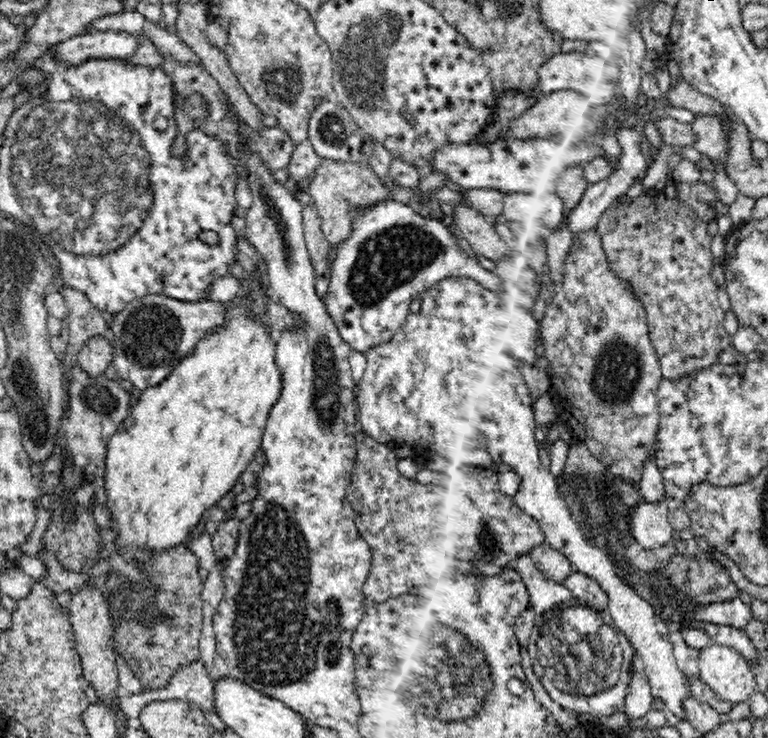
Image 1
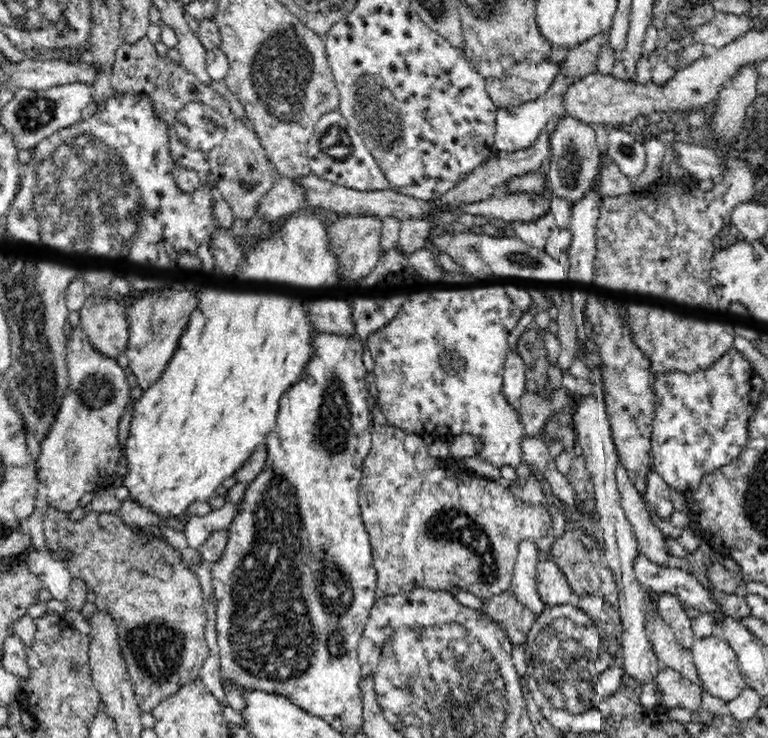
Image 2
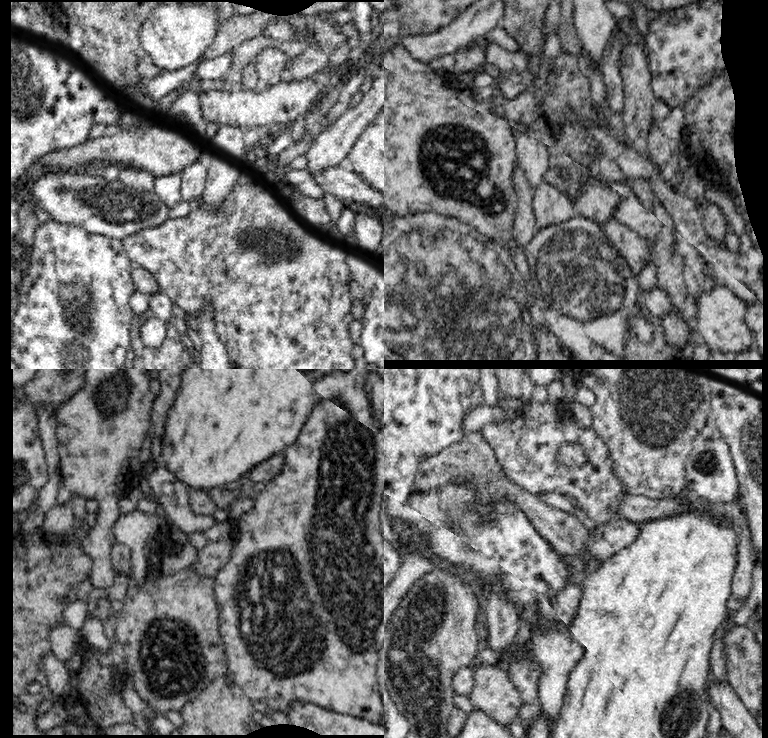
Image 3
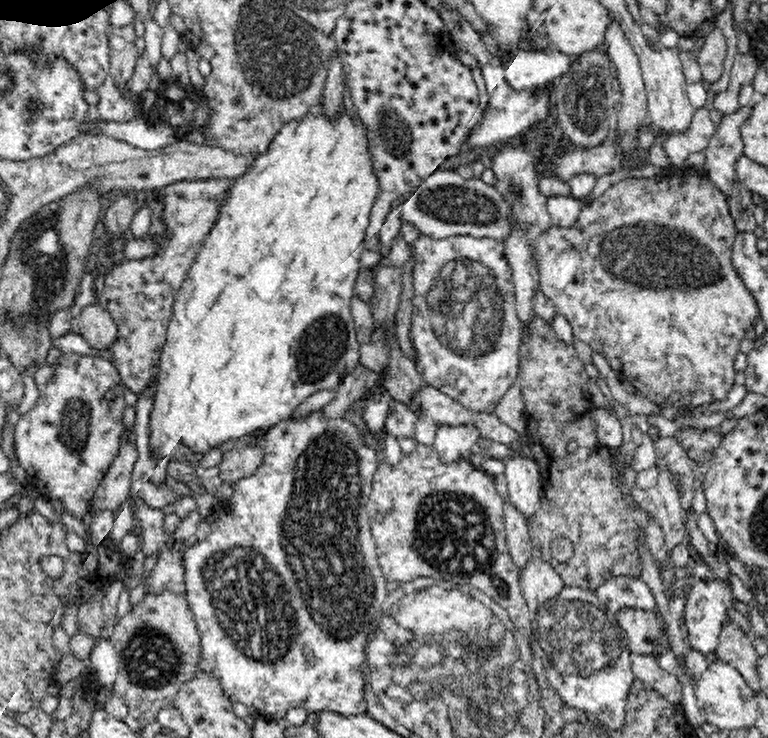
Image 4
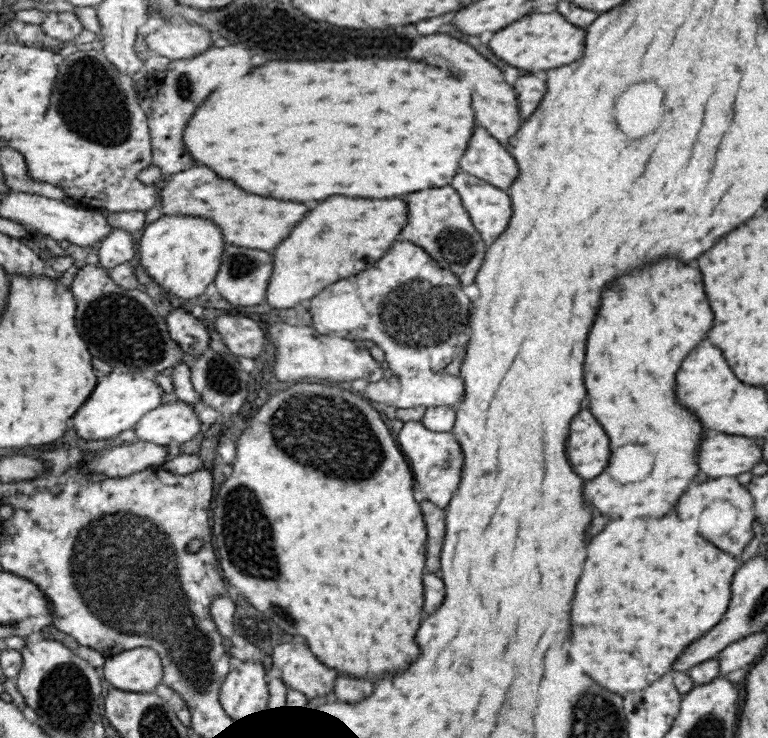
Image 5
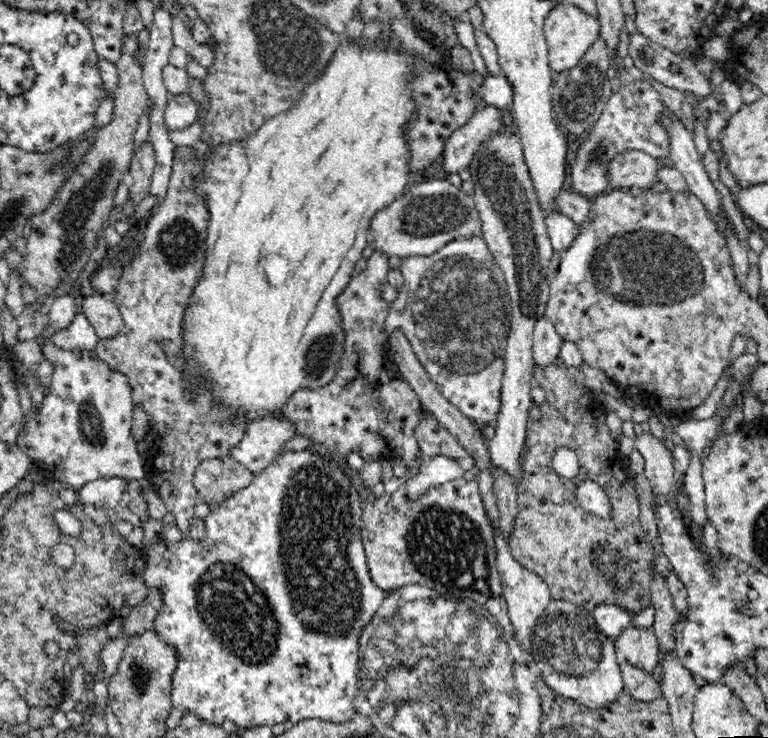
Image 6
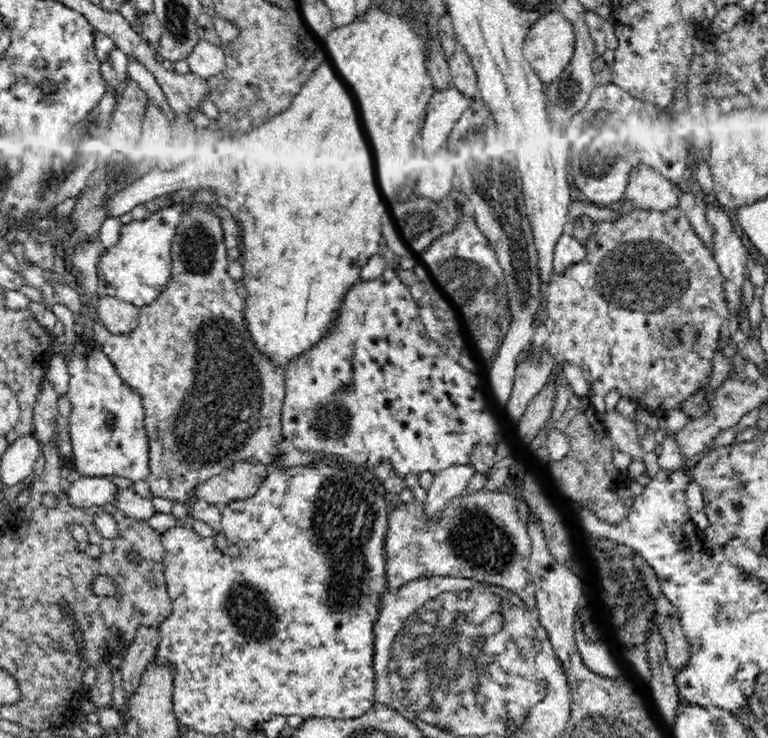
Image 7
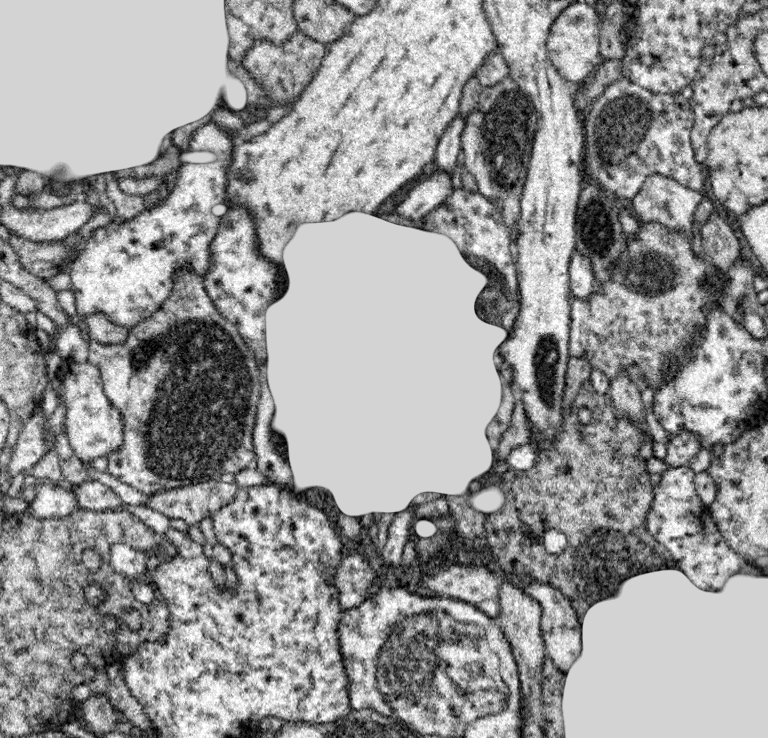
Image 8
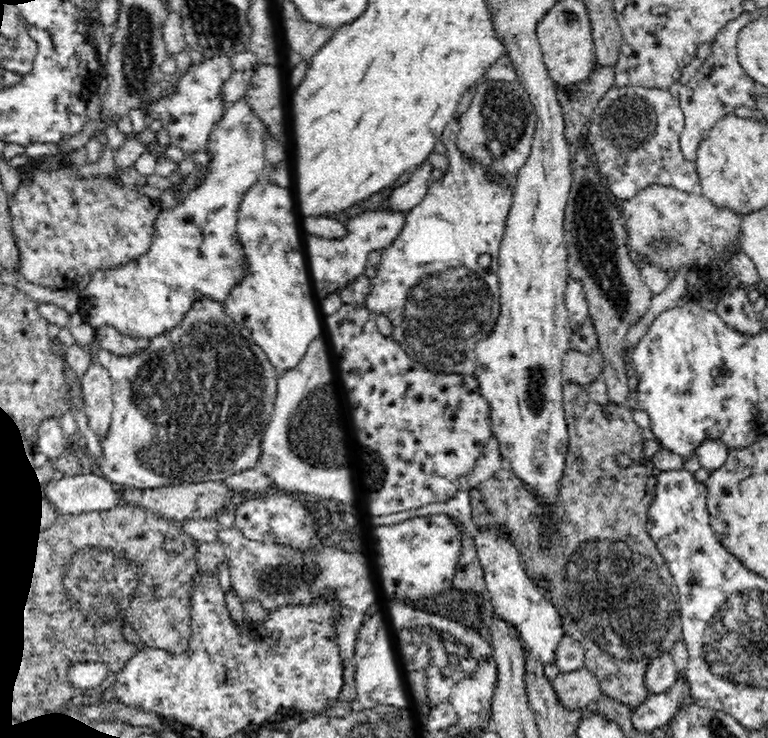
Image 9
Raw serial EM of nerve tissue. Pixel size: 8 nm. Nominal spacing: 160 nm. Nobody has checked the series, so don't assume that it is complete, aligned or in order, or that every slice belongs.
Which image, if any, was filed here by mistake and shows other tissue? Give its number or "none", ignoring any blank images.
5

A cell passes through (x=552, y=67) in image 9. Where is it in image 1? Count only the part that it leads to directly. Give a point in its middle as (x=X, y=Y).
(x=598, y=1)

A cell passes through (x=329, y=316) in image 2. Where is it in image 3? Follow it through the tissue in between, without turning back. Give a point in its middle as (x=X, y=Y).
(x=737, y=721)

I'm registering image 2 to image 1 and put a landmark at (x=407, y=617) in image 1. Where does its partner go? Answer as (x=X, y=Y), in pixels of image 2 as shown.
(x=410, y=611)

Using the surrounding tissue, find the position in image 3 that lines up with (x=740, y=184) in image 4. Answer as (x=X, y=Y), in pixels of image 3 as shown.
(x=339, y=205)

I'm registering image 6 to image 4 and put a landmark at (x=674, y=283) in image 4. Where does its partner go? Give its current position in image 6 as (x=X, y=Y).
(x=667, y=292)

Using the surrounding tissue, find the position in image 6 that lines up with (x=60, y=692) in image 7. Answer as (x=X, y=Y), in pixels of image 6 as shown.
(x=51, y=694)

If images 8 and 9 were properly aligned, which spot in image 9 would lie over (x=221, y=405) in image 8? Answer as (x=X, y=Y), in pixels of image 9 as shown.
(x=236, y=402)

